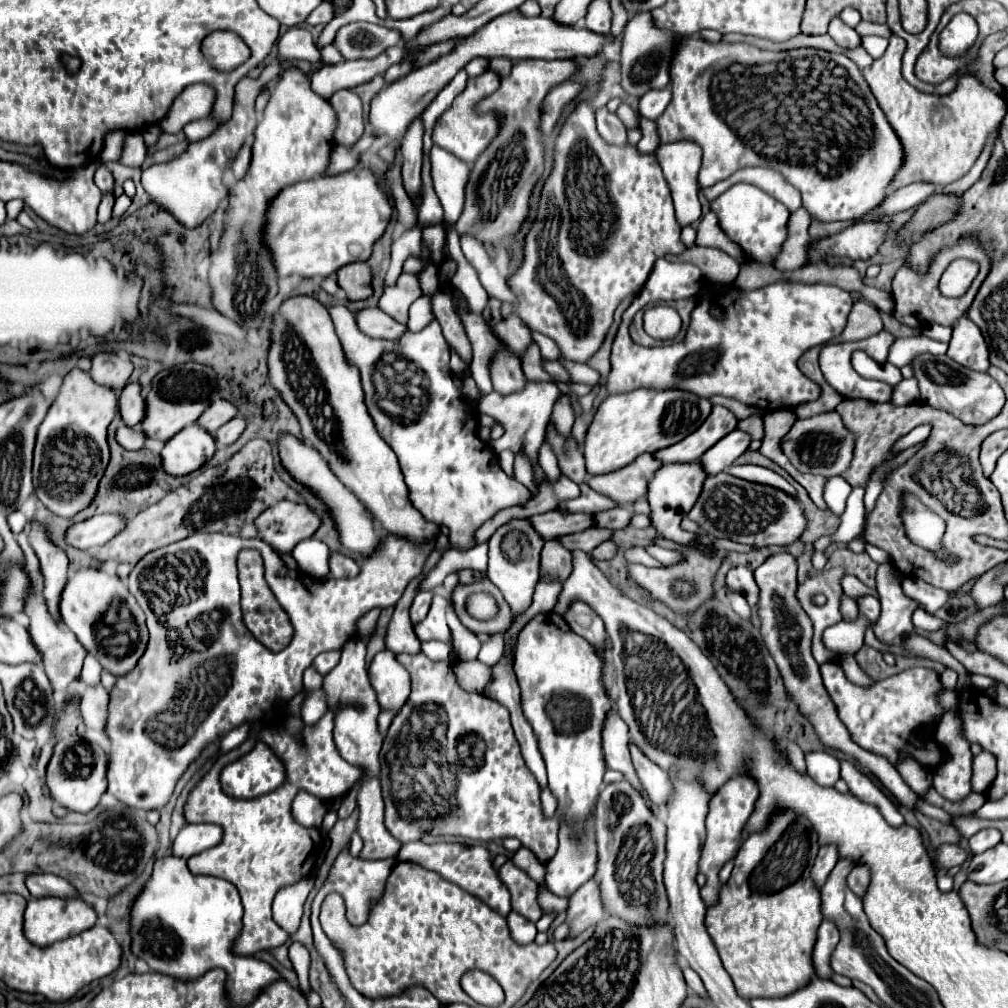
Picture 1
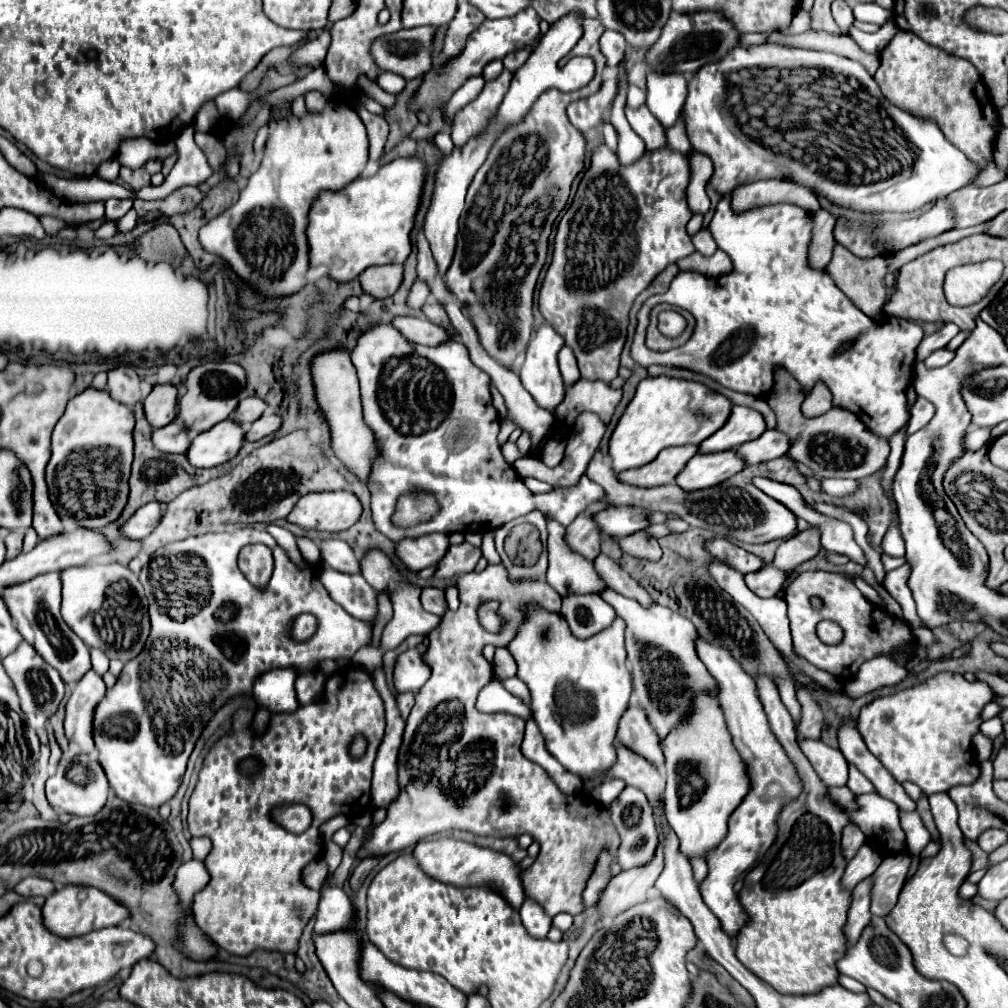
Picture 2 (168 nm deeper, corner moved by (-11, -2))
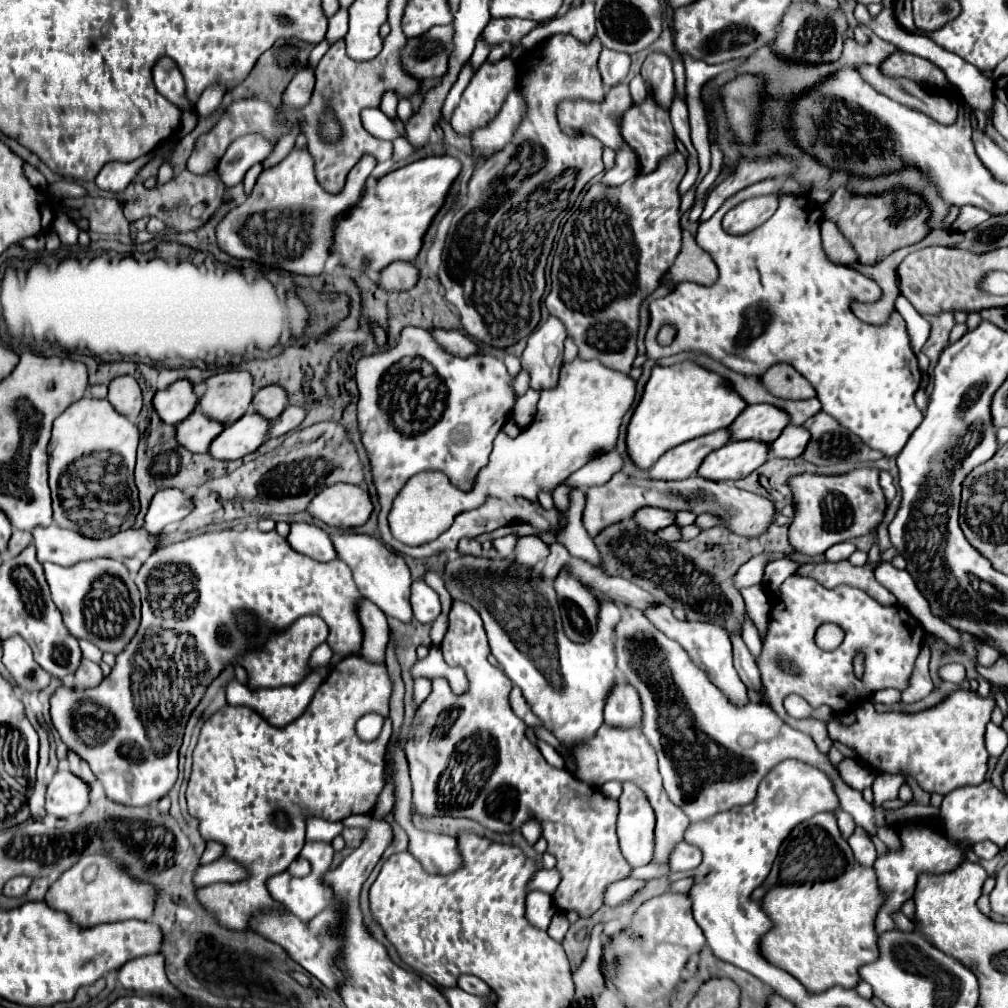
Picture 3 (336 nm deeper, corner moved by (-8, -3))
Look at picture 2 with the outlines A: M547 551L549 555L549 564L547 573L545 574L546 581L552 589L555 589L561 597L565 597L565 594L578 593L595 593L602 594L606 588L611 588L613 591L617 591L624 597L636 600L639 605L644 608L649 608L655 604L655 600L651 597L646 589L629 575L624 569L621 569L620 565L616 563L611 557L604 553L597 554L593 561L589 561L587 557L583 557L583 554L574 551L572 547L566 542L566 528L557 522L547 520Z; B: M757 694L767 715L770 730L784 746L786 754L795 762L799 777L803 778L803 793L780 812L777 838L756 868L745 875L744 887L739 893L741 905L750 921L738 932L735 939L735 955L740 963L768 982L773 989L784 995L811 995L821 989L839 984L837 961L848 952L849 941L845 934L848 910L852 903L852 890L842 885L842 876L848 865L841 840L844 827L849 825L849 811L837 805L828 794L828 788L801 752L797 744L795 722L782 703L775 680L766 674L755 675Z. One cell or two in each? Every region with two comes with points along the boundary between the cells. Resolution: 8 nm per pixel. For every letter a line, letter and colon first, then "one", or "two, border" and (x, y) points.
A: two, border (593, 561), (592, 564), (595, 570), (609, 586)
B: one

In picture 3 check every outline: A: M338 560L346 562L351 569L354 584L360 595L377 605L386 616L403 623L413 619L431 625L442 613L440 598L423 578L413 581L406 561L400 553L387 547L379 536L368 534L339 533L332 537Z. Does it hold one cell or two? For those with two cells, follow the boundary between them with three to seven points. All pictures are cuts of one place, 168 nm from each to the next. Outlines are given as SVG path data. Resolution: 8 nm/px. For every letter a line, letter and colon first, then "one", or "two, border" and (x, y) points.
A: two, border (414, 581), (409, 586), (409, 605), (412, 608), (414, 618)

